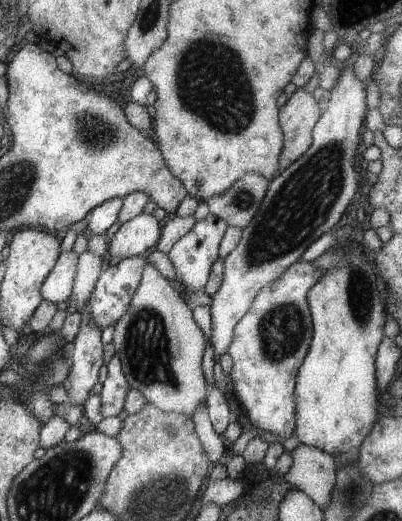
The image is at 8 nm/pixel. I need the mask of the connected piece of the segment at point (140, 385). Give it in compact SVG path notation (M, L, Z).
M146 260L142 275L131 295L129 306L114 322L111 343L118 356L121 372L131 389L141 391L147 403L166 413L181 413L191 416L207 396L207 386L201 371L201 356L206 340L199 326L193 321L188 304L182 294L176 292L157 270Z

